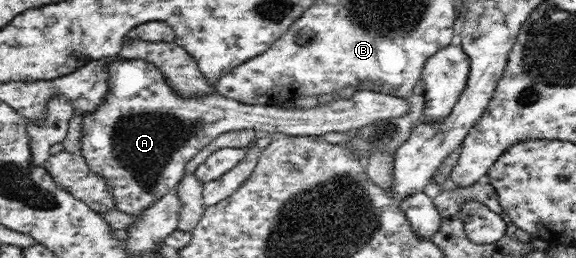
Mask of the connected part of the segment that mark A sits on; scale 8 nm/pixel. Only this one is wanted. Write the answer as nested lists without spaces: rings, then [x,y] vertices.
[[[115,59],[107,68],[107,76],[106,100],[96,112],[83,116],[81,151],[88,168],[105,179],[116,209],[127,214],[139,214],[156,200],[163,198],[163,194],[174,191],[184,177],[186,164],[199,150],[221,134],[249,129],[261,134],[283,133],[286,136],[318,137],[330,132],[346,133],[370,127],[371,124],[399,118],[409,112],[407,98],[387,96],[369,90],[356,91],[347,100],[341,100],[336,95],[324,98],[318,106],[309,110],[296,107],[294,103],[290,108],[242,104],[218,92],[210,93],[207,97],[179,97],[179,93],[175,93],[157,66],[141,59]]]

